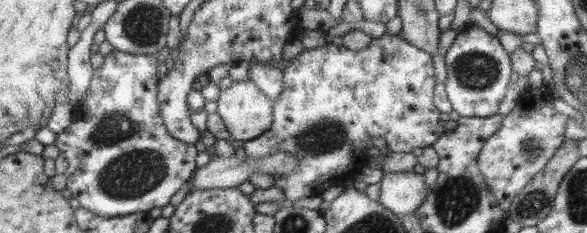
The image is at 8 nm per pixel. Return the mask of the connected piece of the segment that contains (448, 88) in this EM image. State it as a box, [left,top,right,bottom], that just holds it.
[443,24,511,118]

